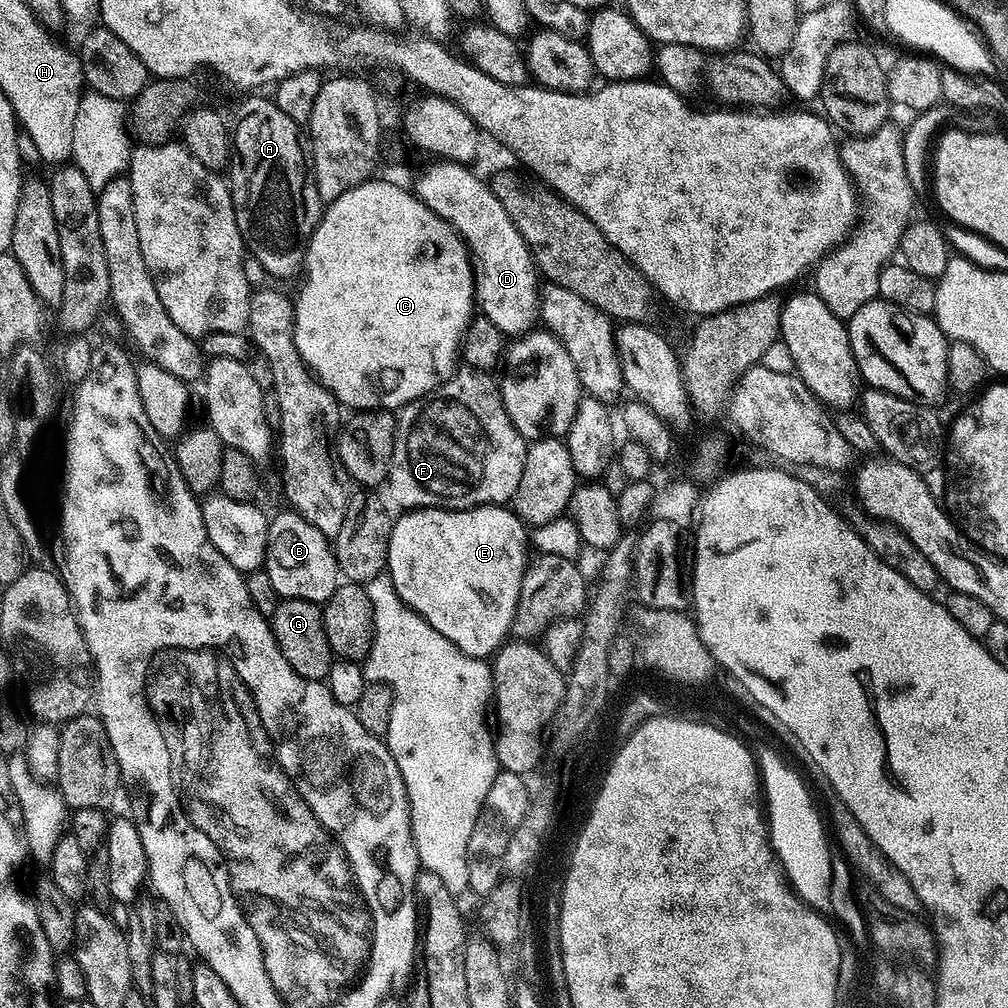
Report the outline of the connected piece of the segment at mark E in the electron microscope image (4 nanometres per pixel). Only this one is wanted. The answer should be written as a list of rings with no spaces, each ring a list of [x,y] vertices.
[[[481,504],[478,508],[458,508],[455,510],[446,508],[408,510],[395,517],[392,533],[390,534],[390,542],[388,543],[386,575],[394,582],[394,590],[400,595],[402,602],[409,604],[422,619],[430,622],[430,626],[434,626],[434,630],[438,630],[438,634],[450,638],[450,642],[454,642],[454,646],[458,646],[466,654],[488,658],[499,652],[500,645],[509,639],[510,633],[514,628],[524,569],[530,560],[530,555],[528,556],[528,536],[524,531],[526,531],[524,521],[517,518],[511,507],[498,504]]]

